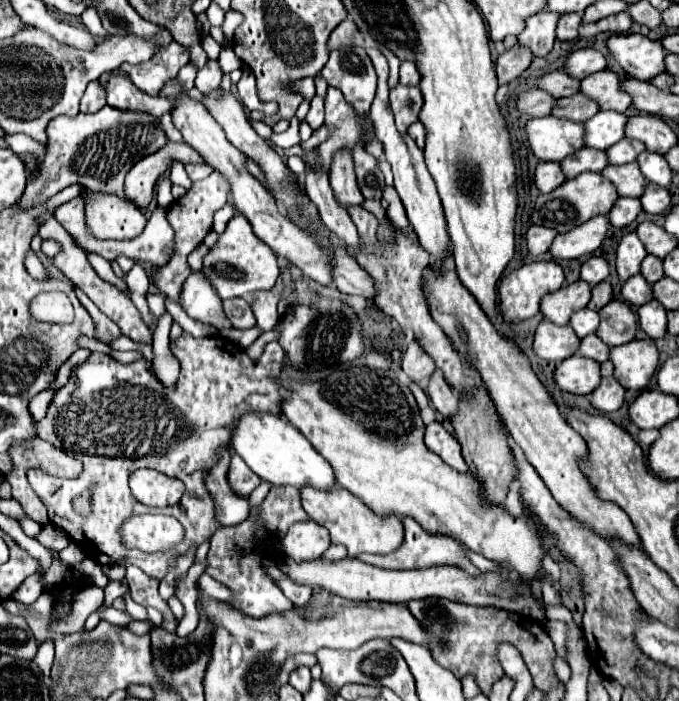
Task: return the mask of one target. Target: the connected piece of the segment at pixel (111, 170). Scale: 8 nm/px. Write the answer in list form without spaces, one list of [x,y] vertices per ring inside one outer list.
[[[102,107],[98,113],[90,113],[90,115],[78,113],[76,117],[68,117],[68,115],[54,117],[48,123],[46,155],[38,159],[36,171],[28,171],[28,183],[26,183],[24,197],[26,201],[46,201],[46,197],[52,197],[54,193],[58,193],[60,189],[72,183],[80,183],[90,189],[102,189],[108,193],[118,193],[120,197],[124,197],[122,185],[124,185],[124,177],[130,171],[130,167],[134,167],[146,155],[156,153],[166,143],[168,143],[168,137],[160,125],[160,119],[144,111],[122,111],[114,107]]]

